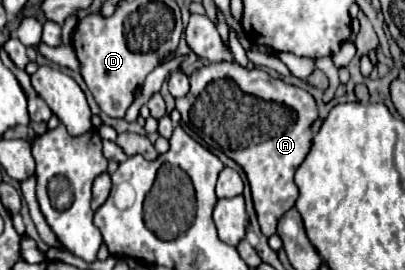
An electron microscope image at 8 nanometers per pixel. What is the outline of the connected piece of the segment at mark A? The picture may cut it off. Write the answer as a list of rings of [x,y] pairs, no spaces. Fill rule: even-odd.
[[[219,62],[219,64],[209,64],[191,74],[191,90],[183,98],[175,99],[176,109],[181,115],[181,120],[193,128],[193,132],[201,138],[207,146],[219,144],[221,152],[235,160],[247,174],[247,180],[251,184],[253,192],[253,202],[259,218],[261,232],[265,236],[275,234],[279,218],[295,204],[299,190],[293,182],[293,174],[299,168],[299,164],[305,160],[309,148],[311,148],[311,124],[319,118],[317,102],[315,98],[293,84],[287,84],[279,78],[271,78],[263,70],[247,70],[241,68],[235,62]]]

